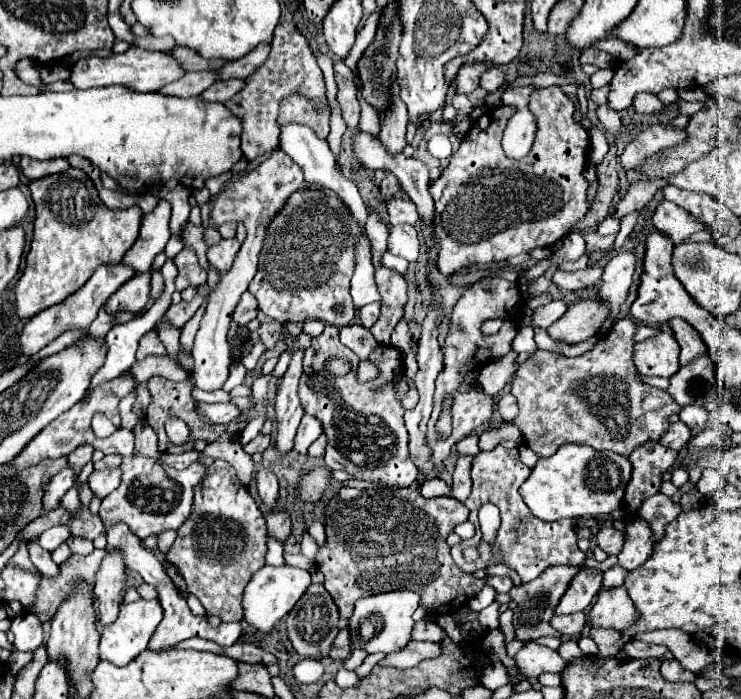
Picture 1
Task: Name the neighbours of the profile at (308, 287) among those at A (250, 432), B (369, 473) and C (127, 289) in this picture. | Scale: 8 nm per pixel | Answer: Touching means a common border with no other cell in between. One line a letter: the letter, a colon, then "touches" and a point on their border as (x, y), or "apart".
A: apart
B: touches (333, 325)
C: apart

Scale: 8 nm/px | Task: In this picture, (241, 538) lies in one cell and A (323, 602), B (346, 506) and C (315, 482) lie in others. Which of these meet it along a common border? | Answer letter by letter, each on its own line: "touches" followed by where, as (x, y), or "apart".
A: apart
B: apart
C: apart

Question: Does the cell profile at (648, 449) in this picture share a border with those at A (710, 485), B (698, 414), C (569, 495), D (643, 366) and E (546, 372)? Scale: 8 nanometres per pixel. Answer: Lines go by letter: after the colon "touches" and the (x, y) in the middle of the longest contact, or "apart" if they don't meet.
A: apart
B: apart
C: touches (629, 480)
D: apart
E: touches (640, 444)

